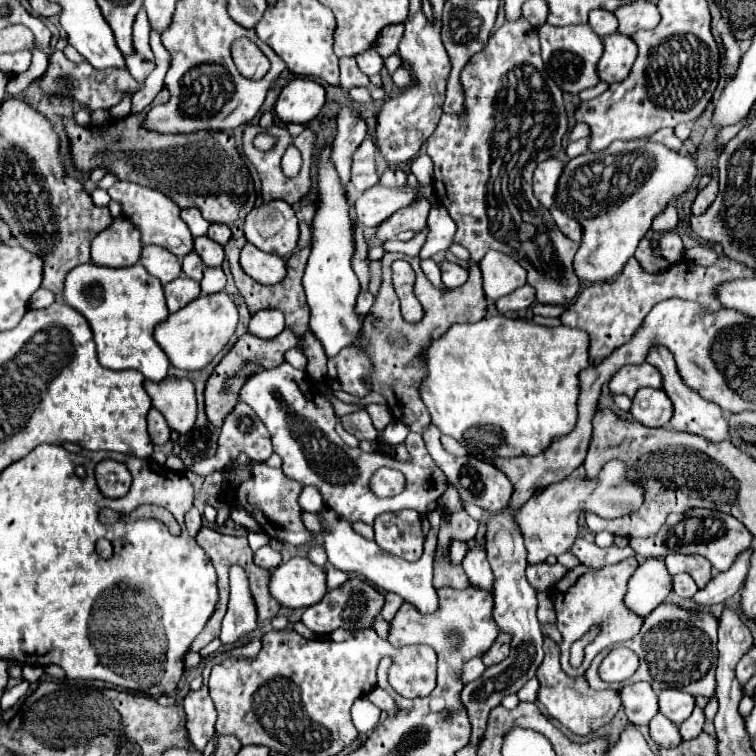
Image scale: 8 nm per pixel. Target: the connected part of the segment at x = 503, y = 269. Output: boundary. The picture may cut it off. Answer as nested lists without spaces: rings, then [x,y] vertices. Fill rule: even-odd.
[[[489,250],[479,262],[483,272],[483,292],[489,300],[497,300],[525,284],[525,270],[511,256]]]

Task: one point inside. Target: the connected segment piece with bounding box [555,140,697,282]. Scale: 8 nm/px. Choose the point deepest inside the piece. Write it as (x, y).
(614, 194)

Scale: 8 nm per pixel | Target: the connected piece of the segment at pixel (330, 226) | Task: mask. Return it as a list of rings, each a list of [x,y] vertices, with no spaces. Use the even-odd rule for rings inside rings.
[[[329,146],[319,158],[319,210],[311,222],[313,246],[303,276],[303,288],[311,308],[309,328],[325,346],[327,356],[335,356],[341,348],[353,346],[363,336],[363,316],[355,312],[359,282],[351,270],[353,258],[353,218],[345,200],[339,176],[329,162]]]

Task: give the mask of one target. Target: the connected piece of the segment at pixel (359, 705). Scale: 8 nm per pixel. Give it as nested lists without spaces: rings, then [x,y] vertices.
[[[363,696],[361,700],[357,700],[357,702],[353,704],[351,716],[353,716],[355,728],[357,728],[361,734],[367,734],[367,732],[371,732],[371,730],[379,724],[381,710],[379,710],[367,696]]]

